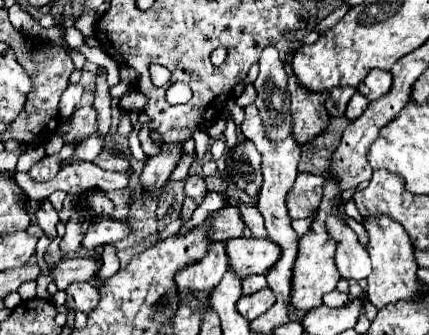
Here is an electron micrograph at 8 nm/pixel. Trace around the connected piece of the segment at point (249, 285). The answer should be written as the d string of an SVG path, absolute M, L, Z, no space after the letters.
M249 275L247 279L243 279L243 295L251 295L259 289L263 289L267 285L265 275Z

